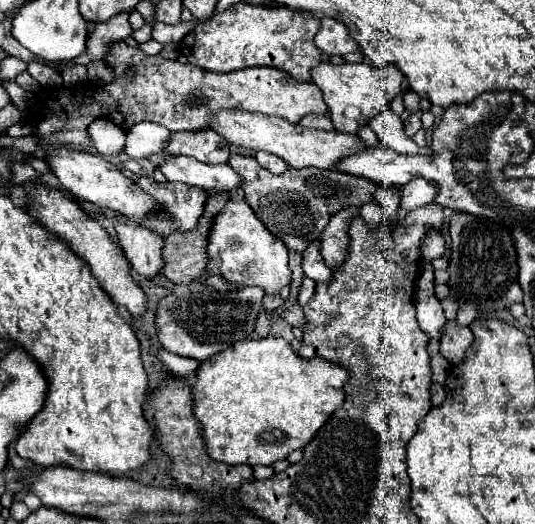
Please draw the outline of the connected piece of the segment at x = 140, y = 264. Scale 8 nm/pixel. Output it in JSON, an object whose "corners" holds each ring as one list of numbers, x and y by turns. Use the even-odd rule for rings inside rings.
{"corners":[[114,223,118,245,122,247,130,267,146,277,152,279,162,271,162,237,138,223]]}

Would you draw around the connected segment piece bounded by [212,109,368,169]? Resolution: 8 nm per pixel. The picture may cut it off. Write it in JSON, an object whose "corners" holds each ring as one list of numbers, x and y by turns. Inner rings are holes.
{"corners":[[224,109,216,115,212,121,212,129,226,137,226,141,254,149,254,151,268,151,278,157,282,157,292,169,304,169,304,167,318,167,318,169,334,169,338,161,344,157,350,157,352,153,360,153,362,149,368,149,368,145,358,137,350,133,340,131,322,131,322,129,304,129,298,123,288,123,286,119,274,117,274,115,260,115,260,113,246,113,238,109]]}

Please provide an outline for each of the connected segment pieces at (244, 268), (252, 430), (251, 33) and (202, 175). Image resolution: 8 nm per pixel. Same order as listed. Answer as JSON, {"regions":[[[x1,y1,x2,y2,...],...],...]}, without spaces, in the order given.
{"regions":[[[230,199,212,219,208,231,208,255,220,263,220,275,240,287,258,285,266,293,280,293,284,285,290,285,288,247,264,227,246,201]],[[268,335,264,339,238,341,230,349,216,353,214,357,202,361,196,371,196,383,192,387,194,397,194,417,200,423,206,453,228,465,272,465,294,449,304,449,306,441,328,421,330,413,342,405,342,385,348,373,342,365,330,365,330,361,314,359,302,361,290,343,282,337]],[[238,3,224,13,216,13,208,21,198,23,182,39,182,55,186,55,192,65,206,71,228,73,248,67,274,67,290,73,294,81,310,81,310,69,316,67,322,57,314,43,318,29,320,17,308,11]],[[182,155,166,161,160,171,166,175,168,181,196,185,210,193,230,193,232,189,240,189,242,185,242,177,230,165,206,165]]]}

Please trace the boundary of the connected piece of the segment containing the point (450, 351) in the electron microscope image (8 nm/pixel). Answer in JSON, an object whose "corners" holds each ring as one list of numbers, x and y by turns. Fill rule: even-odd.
{"corners":[[446,321,444,329,442,329,442,341,440,341,440,353,452,363,456,365,458,361,462,361,464,351,470,347,472,341,472,331,470,327,462,327,456,321]]}

